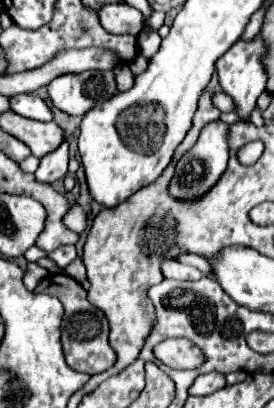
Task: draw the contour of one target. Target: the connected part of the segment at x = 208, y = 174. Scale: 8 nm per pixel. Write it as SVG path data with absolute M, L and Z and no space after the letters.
M213 120L213 124L207 124L201 130L201 136L197 138L197 144L177 162L173 180L169 182L169 196L175 200L199 200L199 196L205 196L213 184L223 176L227 168L229 148L227 148L227 124L221 120Z

